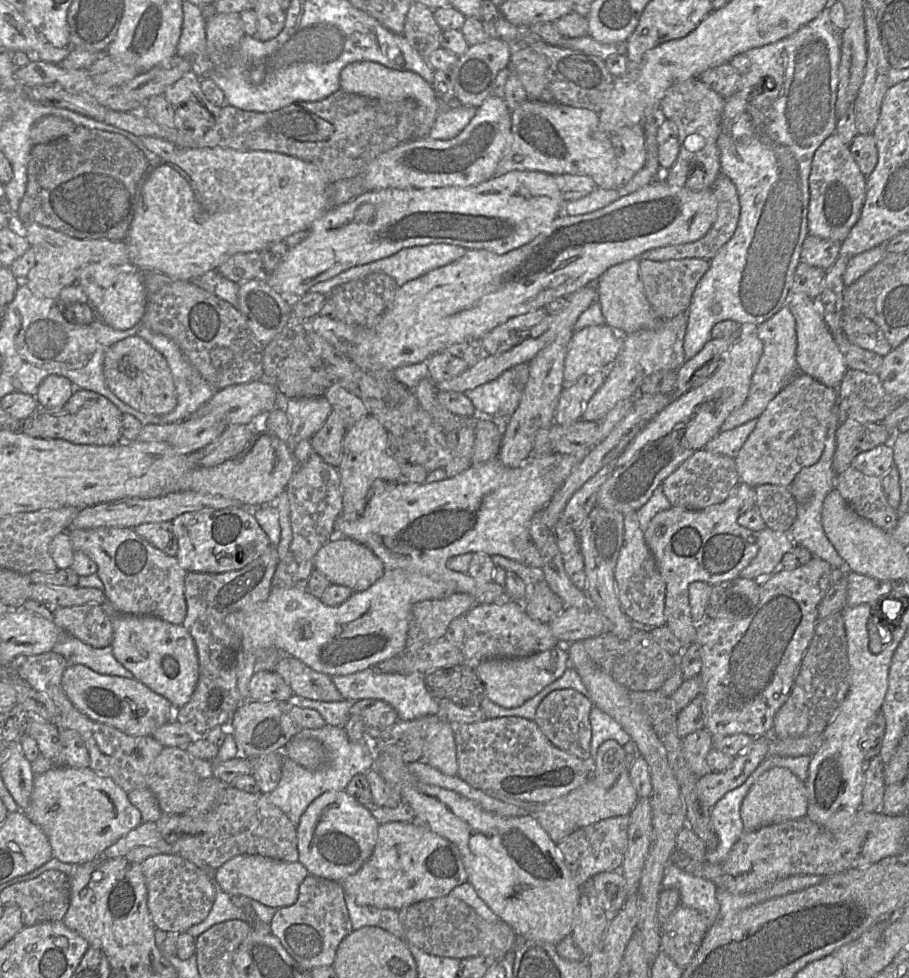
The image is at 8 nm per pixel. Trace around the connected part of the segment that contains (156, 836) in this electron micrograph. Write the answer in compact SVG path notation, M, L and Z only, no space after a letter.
M143 822L102 852L102 858L125 858L141 864L150 856L171 854L172 847L164 840L155 822Z

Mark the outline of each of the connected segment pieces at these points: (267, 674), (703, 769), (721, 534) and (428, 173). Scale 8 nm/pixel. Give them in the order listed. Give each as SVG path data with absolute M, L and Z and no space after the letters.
M256 671L249 682L249 696L254 700L294 700L292 689L274 671Z
M705 728L689 734L682 744L685 759L698 779L712 772L706 756L713 749L713 736Z
M739 482L722 503L692 510L670 507L655 515L644 533L659 571L666 583L665 619L684 649L695 642L698 624L692 618L689 585L705 582L717 585L740 577L740 573L757 556L759 532L738 524L739 516L755 505L755 489Z
M489 96L476 109L469 124L456 137L448 140L434 140L428 137L411 139L379 155L362 174L366 191L385 188L468 187L492 178L510 144L510 115L511 111L502 97Z

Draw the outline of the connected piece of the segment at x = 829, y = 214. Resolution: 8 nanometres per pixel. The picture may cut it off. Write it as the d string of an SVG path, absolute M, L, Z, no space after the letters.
M837 133L826 138L813 156L809 192L809 234L841 243L859 219L866 195L866 176L855 162L849 145Z

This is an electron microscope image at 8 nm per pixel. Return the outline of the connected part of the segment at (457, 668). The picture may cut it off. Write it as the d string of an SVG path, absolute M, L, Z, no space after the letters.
M466 662L425 672L425 685L435 699L447 699L460 707L478 707L486 697L475 667Z

